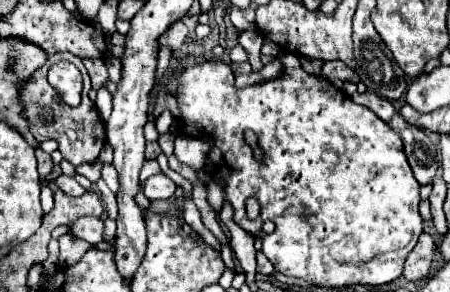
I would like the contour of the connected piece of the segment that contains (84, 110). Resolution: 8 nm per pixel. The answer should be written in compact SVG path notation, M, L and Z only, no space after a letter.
M62 52L62 54L56 54L56 56L50 56L48 58L48 64L52 64L54 60L76 60L76 66L80 68L82 76L84 76L84 92L82 92L82 102L80 106L72 108L64 102L58 100L58 92L50 86L50 82L46 80L46 70L48 66L40 68L36 74L32 74L22 86L20 86L20 92L18 92L18 98L20 98L20 104L24 108L22 116L30 122L30 132L34 134L34 138L38 142L44 142L44 140L58 140L58 150L62 152L62 156L72 164L72 166L80 166L84 162L94 162L98 160L98 154L102 152L104 148L104 142L106 142L106 128L104 128L104 120L100 118L94 102L88 98L88 92L90 92L90 76L82 64L82 58L70 54L70 52Z

